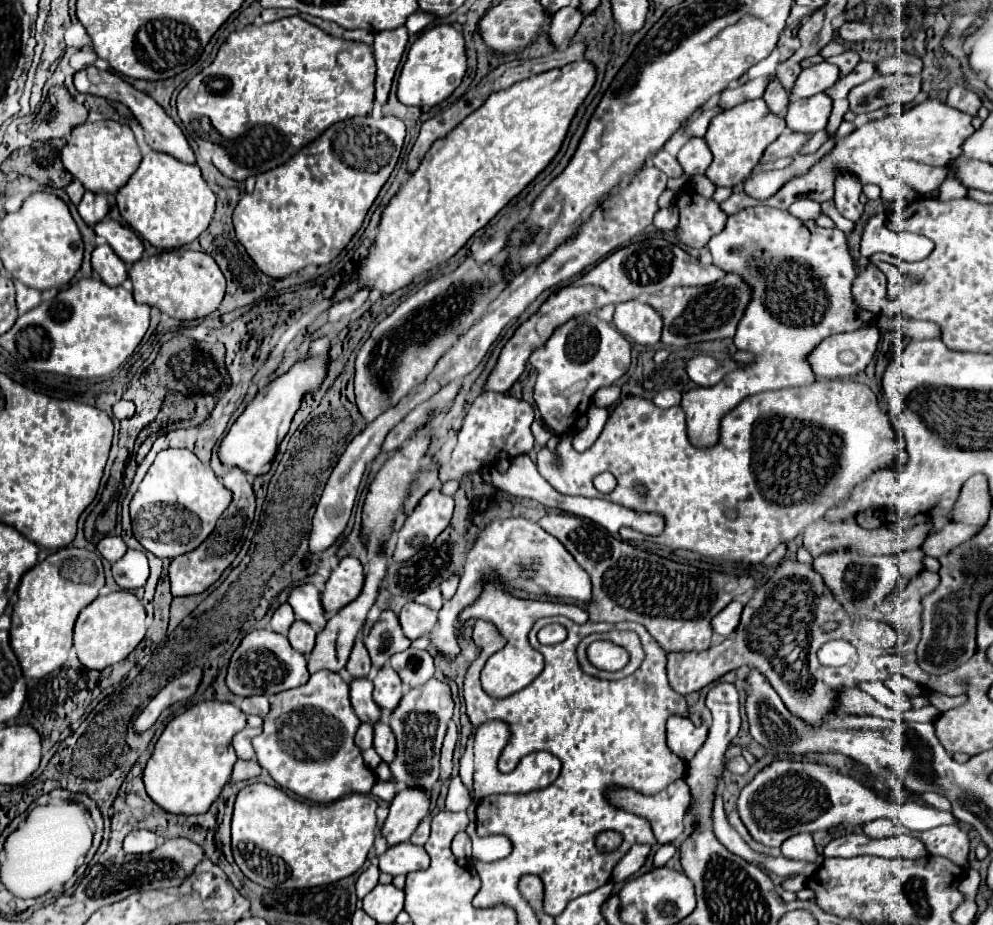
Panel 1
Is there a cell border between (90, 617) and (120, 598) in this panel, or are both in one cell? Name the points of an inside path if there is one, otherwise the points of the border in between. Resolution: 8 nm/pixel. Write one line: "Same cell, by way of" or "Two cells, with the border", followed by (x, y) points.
Same cell, by way of (92, 613)

